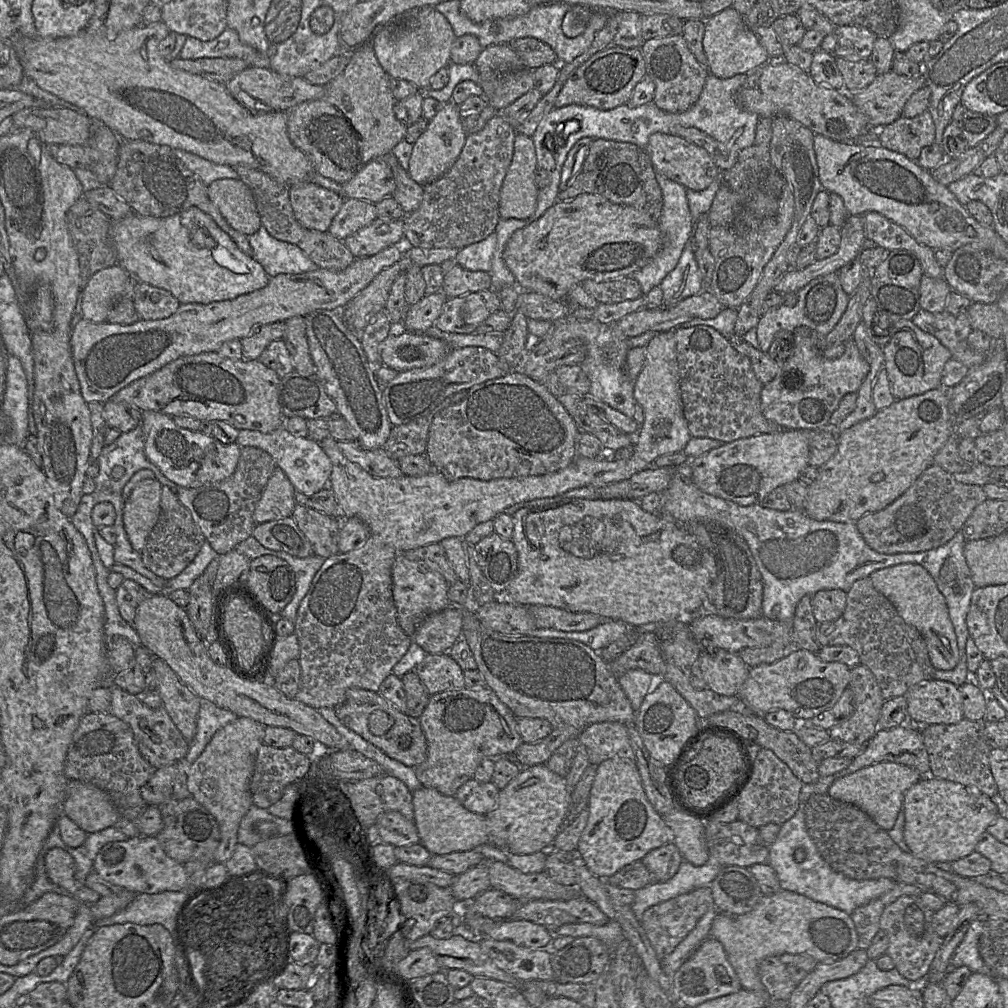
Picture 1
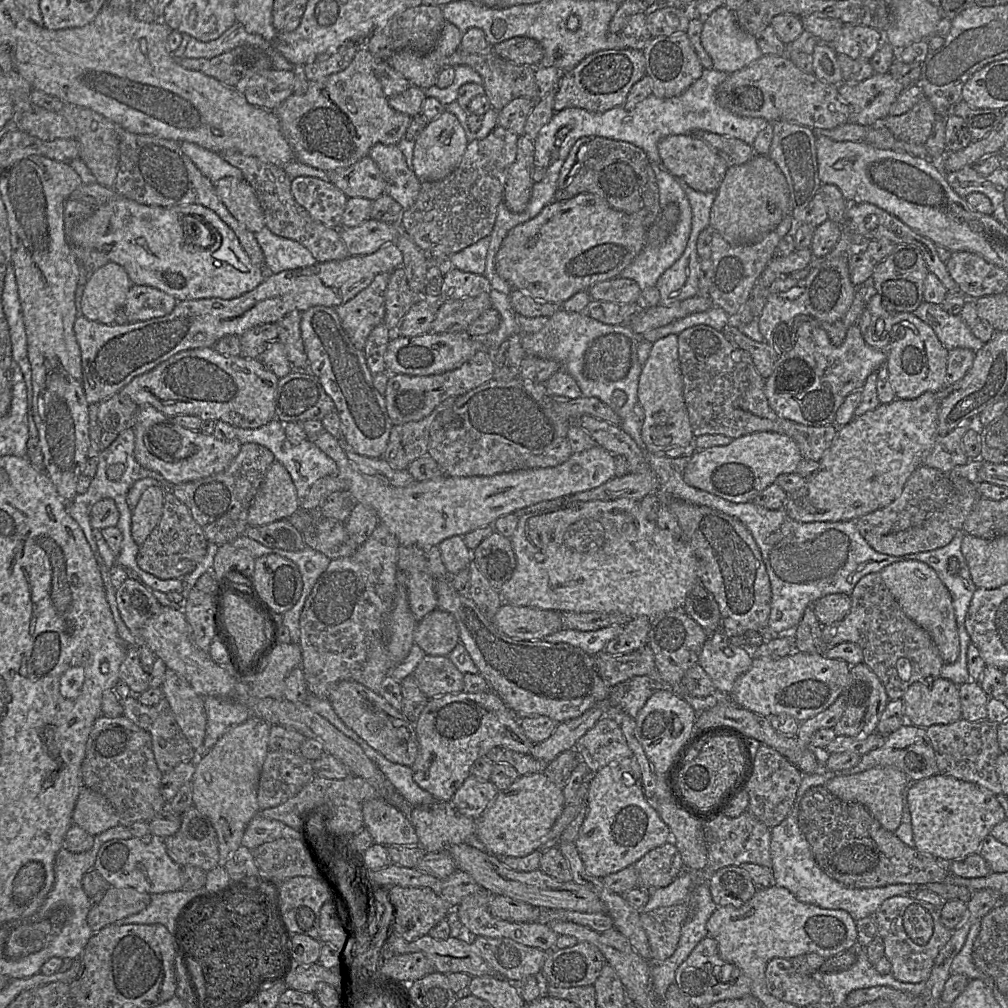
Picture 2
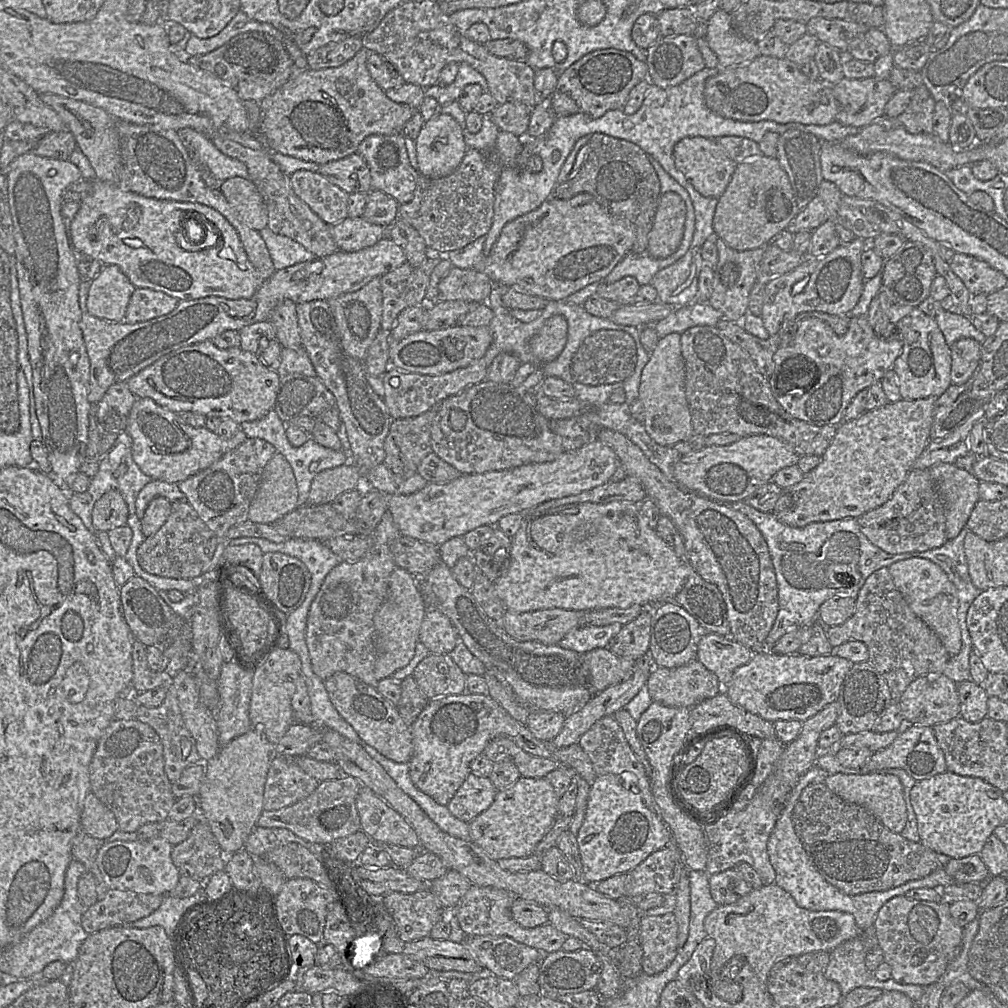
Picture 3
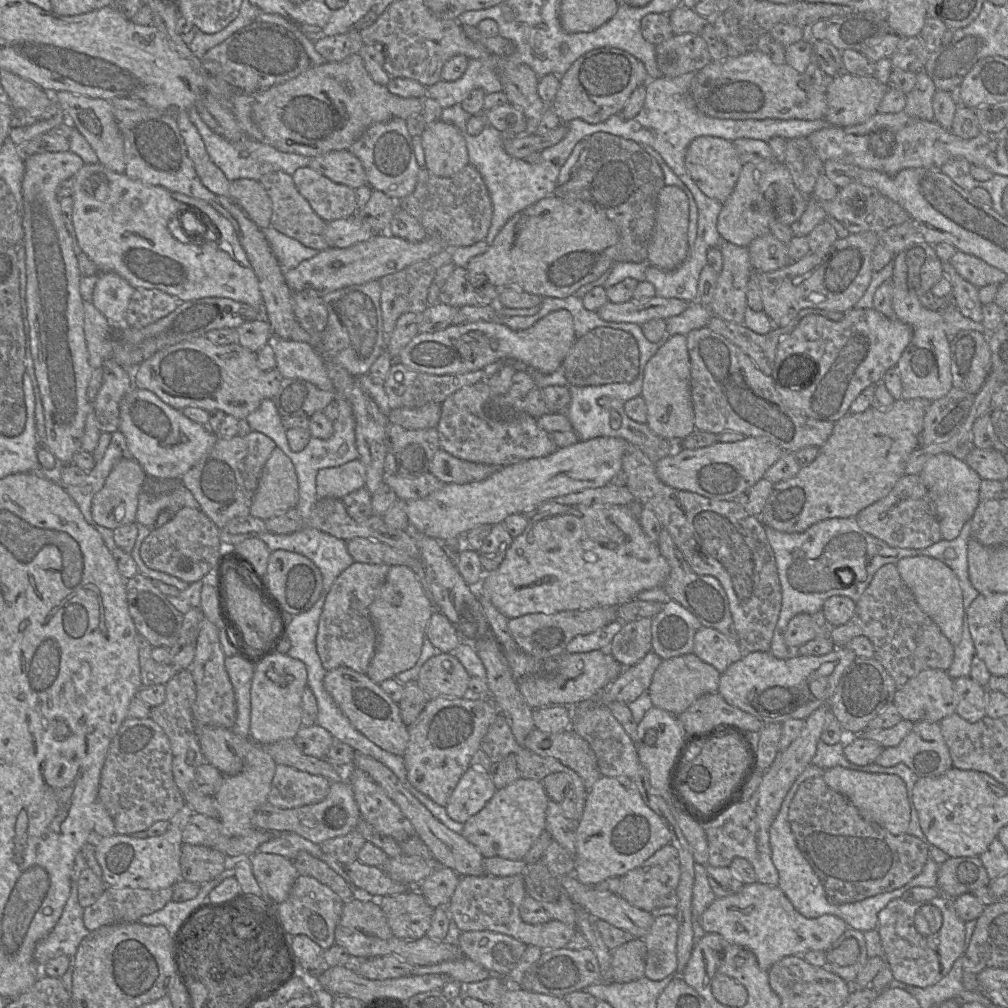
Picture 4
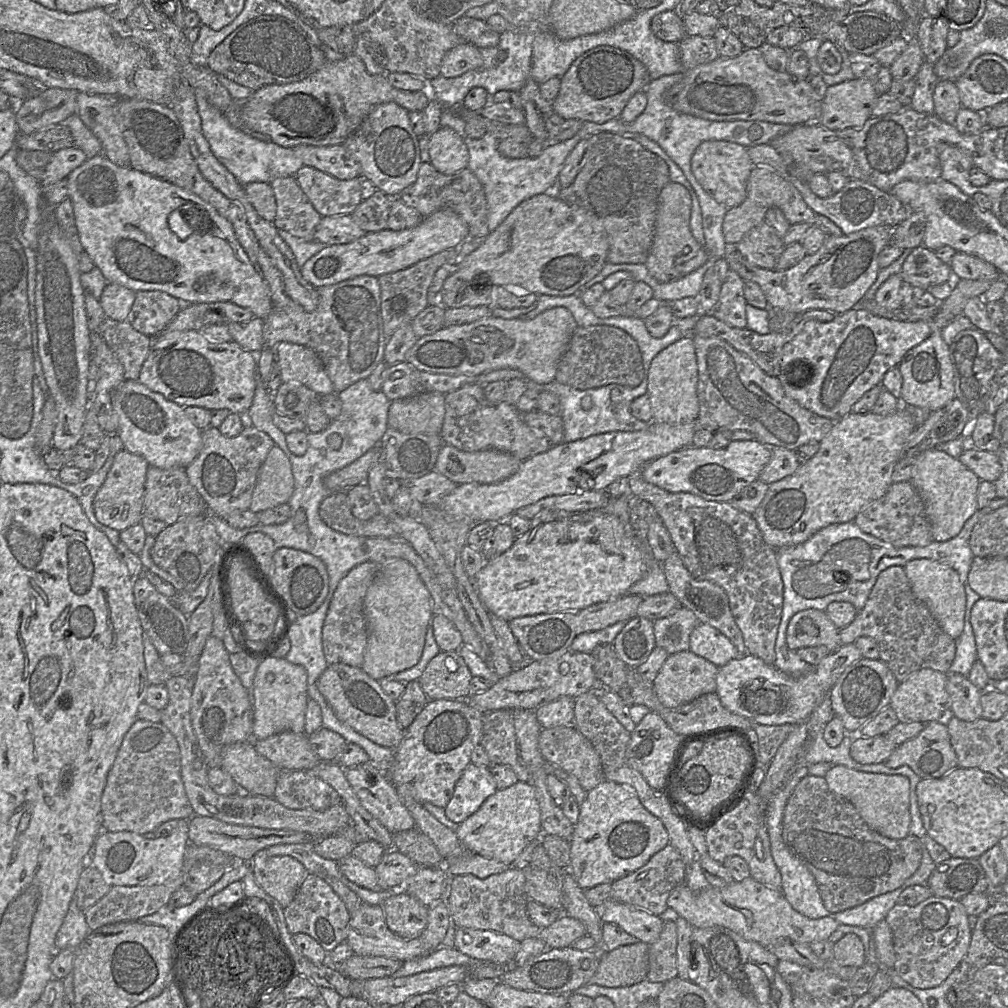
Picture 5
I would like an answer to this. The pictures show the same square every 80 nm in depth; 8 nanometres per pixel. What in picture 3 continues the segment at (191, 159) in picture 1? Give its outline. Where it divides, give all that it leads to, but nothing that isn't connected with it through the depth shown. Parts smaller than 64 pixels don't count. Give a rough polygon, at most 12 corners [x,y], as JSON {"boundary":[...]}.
{"boundary":[[190,128],[178,135],[218,182],[248,179],[247,166]]}

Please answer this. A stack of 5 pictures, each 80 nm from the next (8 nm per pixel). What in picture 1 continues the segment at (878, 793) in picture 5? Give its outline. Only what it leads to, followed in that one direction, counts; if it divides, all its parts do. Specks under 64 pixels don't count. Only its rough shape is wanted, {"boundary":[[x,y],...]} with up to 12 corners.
{"boundary":[[881,762],[836,779],[828,794],[889,831],[911,767]]}

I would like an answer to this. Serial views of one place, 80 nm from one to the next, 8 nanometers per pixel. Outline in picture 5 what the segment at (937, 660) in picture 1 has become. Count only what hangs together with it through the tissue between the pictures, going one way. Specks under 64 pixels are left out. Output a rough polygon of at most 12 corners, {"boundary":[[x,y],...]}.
{"boundary":[[930,559],[904,567],[915,596],[954,640],[964,629],[958,573]]}

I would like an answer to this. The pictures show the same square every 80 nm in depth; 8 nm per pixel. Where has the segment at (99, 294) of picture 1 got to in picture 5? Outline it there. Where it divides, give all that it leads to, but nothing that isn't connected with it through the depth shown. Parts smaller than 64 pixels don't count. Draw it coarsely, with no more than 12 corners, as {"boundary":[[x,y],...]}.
{"boundary":[[108,283],[98,300],[107,318],[127,320],[135,294]]}

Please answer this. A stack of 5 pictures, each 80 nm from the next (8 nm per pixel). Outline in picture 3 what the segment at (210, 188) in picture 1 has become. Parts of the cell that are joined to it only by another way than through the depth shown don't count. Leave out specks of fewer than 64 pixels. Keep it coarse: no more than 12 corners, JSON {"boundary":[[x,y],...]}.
{"boundary":[[250,179],[219,190],[249,228],[268,227],[267,207]]}

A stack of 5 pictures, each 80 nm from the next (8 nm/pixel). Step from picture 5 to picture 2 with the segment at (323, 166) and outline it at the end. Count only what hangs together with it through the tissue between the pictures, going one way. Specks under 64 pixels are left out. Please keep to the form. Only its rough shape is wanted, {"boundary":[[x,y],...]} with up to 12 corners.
{"boundary":[[363,157],[327,172],[348,198],[374,201],[385,193],[376,163]]}

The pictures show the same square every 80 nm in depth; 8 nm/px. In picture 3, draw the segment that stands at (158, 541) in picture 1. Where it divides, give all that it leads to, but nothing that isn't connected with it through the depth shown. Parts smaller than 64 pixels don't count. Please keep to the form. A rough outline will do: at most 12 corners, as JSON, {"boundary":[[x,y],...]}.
{"boundary":[[187,501],[139,546],[160,577],[196,579],[219,540]]}

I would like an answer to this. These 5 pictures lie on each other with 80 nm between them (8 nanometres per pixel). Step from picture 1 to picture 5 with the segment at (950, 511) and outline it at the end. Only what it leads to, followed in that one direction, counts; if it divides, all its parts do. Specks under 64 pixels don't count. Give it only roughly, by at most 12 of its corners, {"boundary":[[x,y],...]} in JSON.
{"boundary":[[911,481],[858,513],[863,532],[894,547],[934,541]]}

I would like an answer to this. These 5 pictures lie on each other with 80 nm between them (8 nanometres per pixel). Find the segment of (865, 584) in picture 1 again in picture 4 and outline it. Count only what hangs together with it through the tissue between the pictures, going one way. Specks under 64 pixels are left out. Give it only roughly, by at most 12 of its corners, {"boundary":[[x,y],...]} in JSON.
{"boundary":[[896,564],[879,568],[835,648],[857,636],[897,688],[947,671],[955,647]]}

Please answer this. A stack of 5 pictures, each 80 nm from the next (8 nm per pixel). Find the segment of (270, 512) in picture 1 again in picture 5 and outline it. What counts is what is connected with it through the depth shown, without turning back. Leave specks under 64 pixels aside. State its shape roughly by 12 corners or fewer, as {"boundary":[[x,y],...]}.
{"boundary":[[275,444],[259,470],[249,509],[288,503],[291,462]]}

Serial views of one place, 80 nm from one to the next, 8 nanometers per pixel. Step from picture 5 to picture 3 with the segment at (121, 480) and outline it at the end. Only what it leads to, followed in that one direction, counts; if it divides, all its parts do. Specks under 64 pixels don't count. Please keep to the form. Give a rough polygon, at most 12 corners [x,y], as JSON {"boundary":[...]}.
{"boundary":[[110,490],[95,502],[92,524],[107,532],[125,526],[128,506]]}

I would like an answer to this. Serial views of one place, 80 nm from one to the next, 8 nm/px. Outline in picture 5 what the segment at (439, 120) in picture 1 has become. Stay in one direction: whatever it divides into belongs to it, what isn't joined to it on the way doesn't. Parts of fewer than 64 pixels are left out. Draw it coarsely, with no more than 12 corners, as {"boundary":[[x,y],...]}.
{"boundary":[[448,127],[428,136],[430,163],[452,175],[468,166],[463,138]]}

